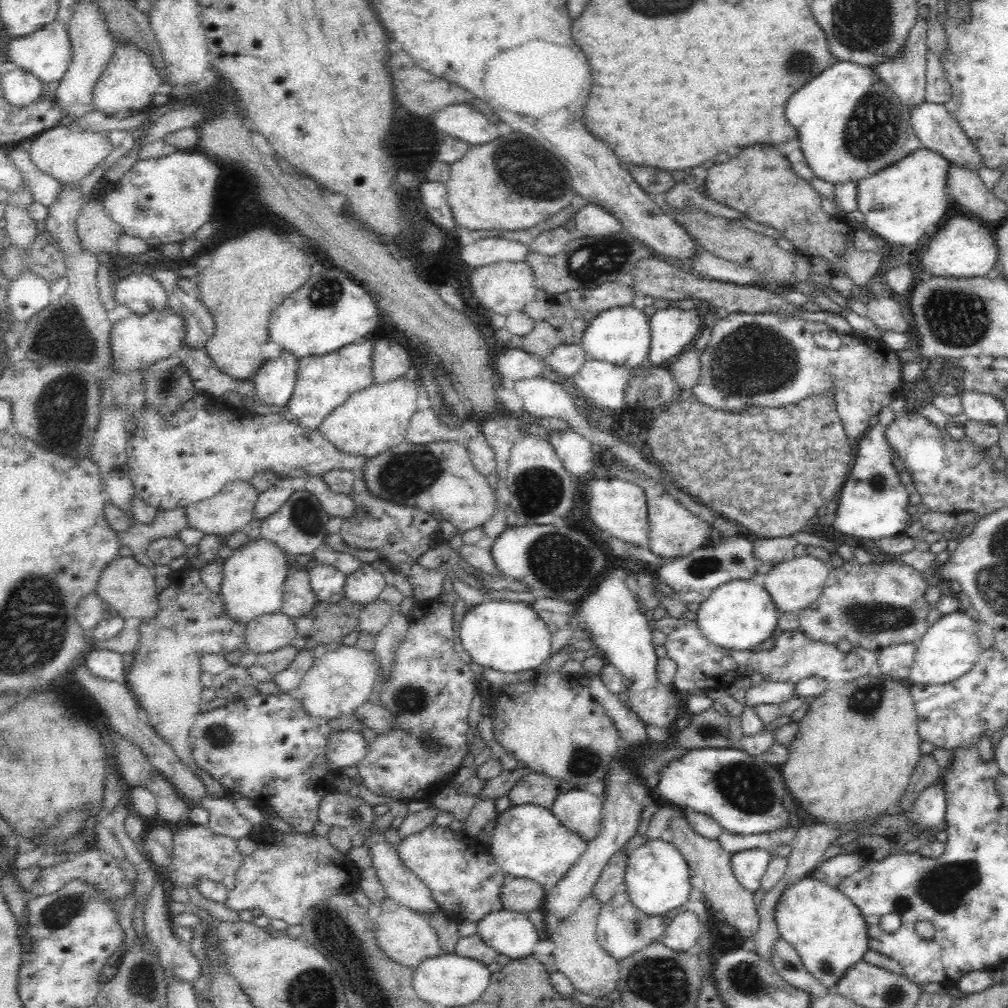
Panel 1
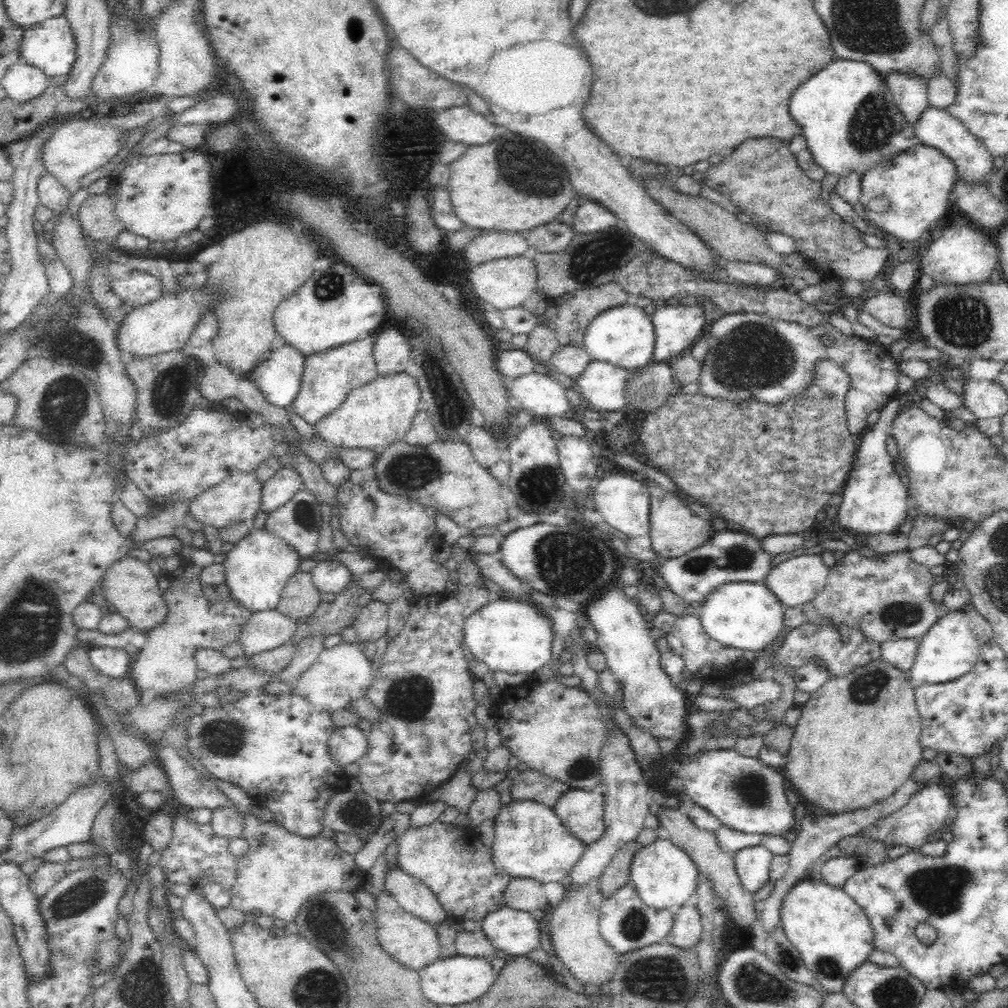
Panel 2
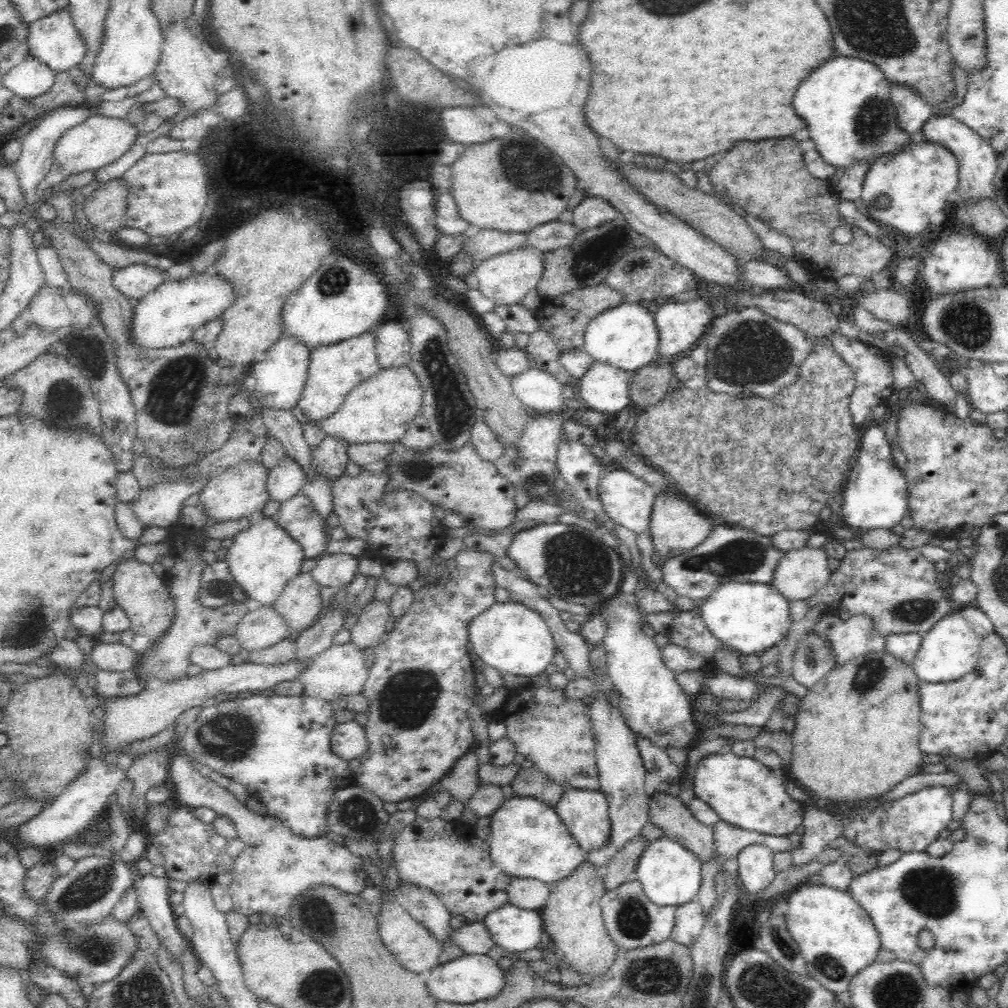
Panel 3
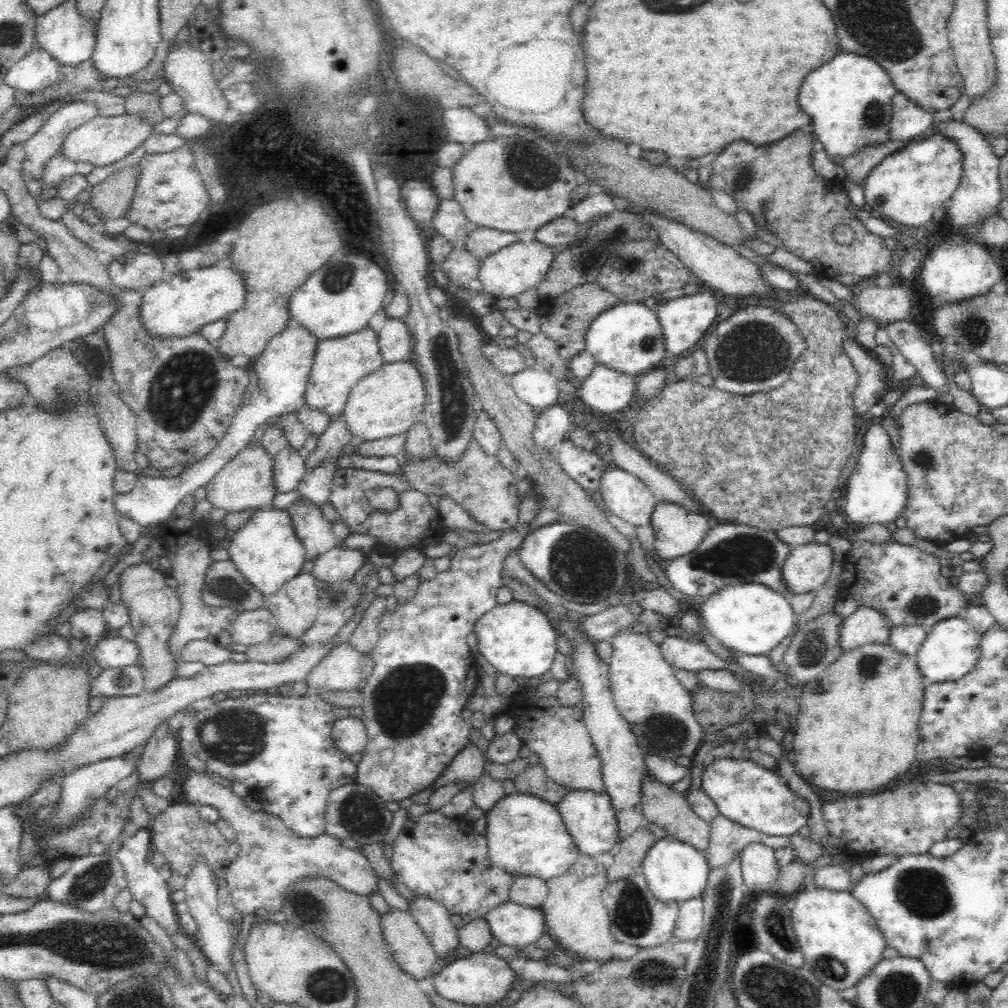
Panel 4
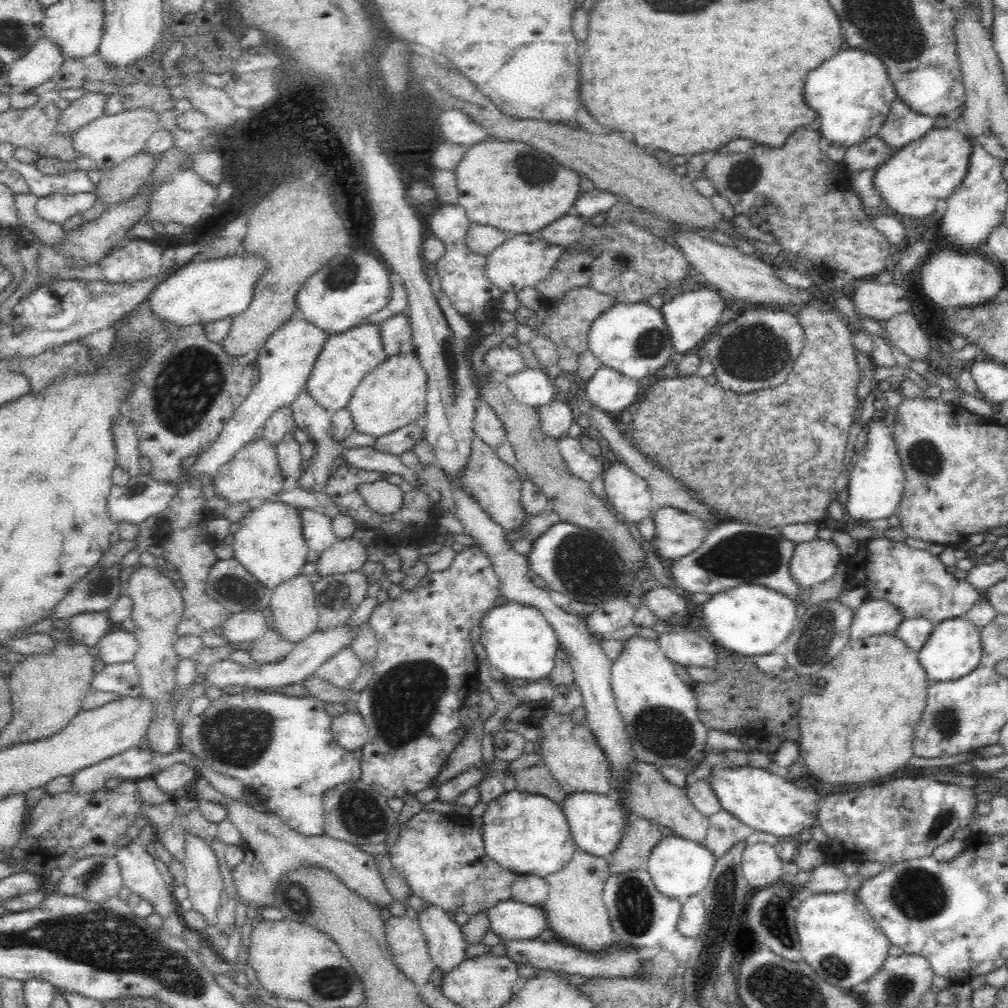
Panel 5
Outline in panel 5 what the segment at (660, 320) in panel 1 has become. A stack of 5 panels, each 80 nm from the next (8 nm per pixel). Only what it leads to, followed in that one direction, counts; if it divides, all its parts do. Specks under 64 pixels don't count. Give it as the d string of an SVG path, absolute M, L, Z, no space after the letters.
M708 286L708 288L684 292L659 307L672 339L672 351L687 354L702 342L704 336L718 324L722 310L726 308L722 296L725 295L720 290Z

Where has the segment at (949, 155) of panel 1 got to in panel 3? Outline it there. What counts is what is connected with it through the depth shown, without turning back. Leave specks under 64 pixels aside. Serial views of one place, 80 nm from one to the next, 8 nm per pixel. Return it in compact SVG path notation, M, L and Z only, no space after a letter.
M932 114L931 118L921 127L920 132L926 141L945 146L956 158L959 165L958 190L963 199L974 200L980 196L981 198L994 198L992 180L999 166L999 155L986 140L974 133L966 124L950 115Z

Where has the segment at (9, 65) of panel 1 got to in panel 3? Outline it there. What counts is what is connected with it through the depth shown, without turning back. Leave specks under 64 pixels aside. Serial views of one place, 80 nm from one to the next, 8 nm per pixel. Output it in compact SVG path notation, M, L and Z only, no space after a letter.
M68 7L53 12L44 18L28 23L28 55L48 65L48 68L57 72L74 68L86 56L86 43L82 41L80 33L72 24L72 17Z

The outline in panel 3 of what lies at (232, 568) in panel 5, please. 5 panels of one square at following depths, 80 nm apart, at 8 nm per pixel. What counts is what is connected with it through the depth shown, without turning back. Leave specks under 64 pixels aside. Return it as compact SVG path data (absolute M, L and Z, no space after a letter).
M226 561L206 565L202 572L199 596L202 605L210 609L225 608L229 603L247 601L241 588L235 584Z

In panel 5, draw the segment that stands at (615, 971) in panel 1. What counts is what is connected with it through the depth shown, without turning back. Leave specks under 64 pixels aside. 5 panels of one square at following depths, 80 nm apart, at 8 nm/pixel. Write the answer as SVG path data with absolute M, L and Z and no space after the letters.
M580 847L575 849L574 858L564 868L545 878L549 895L541 907L546 913L547 927L553 931L556 939L586 952L605 953L617 942L602 900L604 884L611 877L610 864L604 857L587 854Z

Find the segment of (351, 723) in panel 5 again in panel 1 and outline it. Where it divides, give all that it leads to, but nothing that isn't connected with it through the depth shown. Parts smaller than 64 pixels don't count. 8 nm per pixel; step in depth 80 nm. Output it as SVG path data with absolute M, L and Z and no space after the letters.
M345 730L331 733L327 742L326 758L341 770L357 764L366 756L367 747L361 732Z

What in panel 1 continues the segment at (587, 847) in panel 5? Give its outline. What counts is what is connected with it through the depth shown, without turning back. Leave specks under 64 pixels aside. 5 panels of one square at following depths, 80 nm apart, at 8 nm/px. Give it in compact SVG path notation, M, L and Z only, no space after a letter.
M572 788L560 792L550 809L562 825L589 841L600 832L603 799L603 796Z

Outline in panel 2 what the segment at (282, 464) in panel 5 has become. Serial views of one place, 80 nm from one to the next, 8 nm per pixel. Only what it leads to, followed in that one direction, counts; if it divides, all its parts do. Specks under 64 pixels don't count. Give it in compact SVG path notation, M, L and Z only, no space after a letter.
M282 467L267 480L261 490L260 511L268 514L286 504L303 488L302 477L292 467Z

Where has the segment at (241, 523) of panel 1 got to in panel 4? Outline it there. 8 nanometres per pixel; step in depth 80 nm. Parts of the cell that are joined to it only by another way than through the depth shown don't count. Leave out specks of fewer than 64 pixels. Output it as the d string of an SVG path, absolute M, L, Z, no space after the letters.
M256 441L256 446L250 446L240 451L204 486L206 500L210 502L212 508L222 509L226 511L226 514L241 511L252 512L268 507L276 495L272 482L272 470L272 457L268 453L264 453L260 443Z

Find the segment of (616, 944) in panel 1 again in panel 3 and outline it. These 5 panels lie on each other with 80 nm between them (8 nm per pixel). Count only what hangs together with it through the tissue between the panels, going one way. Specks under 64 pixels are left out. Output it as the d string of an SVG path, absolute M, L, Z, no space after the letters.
M634 877L612 890L605 891L601 898L601 909L606 932L618 950L627 951L664 942L670 938L674 928L676 907L661 907L652 903L644 893L642 883Z

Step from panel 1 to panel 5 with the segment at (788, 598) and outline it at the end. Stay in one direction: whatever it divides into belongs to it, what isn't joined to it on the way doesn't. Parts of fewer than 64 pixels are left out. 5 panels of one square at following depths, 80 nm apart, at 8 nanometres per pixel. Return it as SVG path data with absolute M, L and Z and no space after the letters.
M817 538L811 541L804 541L795 544L794 552L790 560L791 576L802 590L813 588L833 578L838 563L840 563L838 546L833 541Z

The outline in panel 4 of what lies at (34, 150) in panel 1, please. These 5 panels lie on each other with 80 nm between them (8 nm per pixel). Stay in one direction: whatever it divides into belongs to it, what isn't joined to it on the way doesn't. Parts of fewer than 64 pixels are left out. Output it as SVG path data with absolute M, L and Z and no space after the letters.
M136 114L110 117L97 115L68 134L62 142L59 155L71 162L86 162L94 167L104 167L118 162L132 153L152 134L153 127L154 125Z

